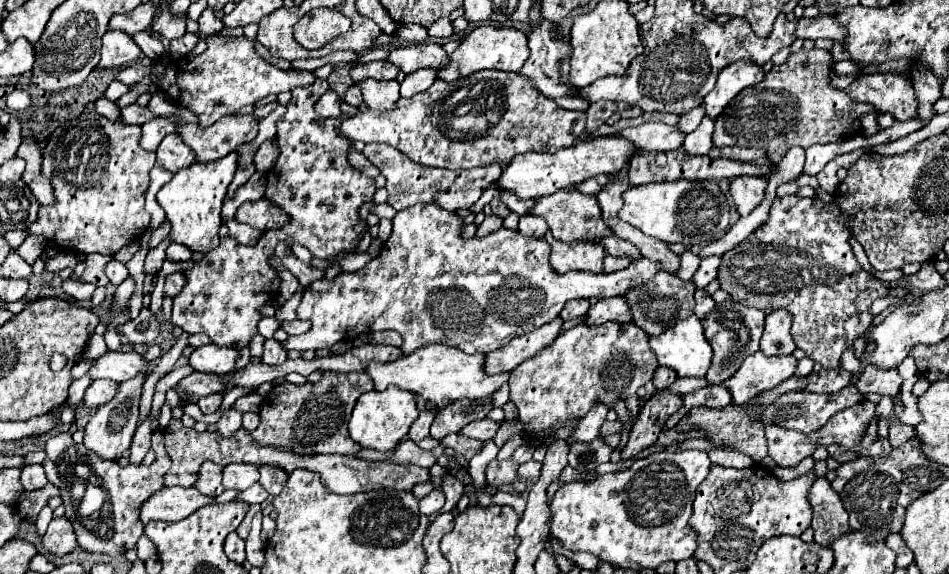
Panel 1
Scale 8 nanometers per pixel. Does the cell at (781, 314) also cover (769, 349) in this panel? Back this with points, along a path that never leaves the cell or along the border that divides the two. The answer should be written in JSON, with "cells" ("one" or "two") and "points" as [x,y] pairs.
{"cells":"one","points":[[774,327]]}

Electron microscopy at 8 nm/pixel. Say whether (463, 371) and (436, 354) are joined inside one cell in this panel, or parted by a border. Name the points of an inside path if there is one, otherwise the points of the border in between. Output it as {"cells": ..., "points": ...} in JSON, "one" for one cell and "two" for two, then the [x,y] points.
{"cells":"one","points":[[450,363]]}

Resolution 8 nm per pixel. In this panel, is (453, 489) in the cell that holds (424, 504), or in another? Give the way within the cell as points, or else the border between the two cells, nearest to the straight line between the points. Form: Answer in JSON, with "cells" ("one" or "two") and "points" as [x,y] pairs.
{"cells":"two","points":[[429,517],[432,514],[439,512],[443,505],[445,504],[446,498],[442,488]]}

